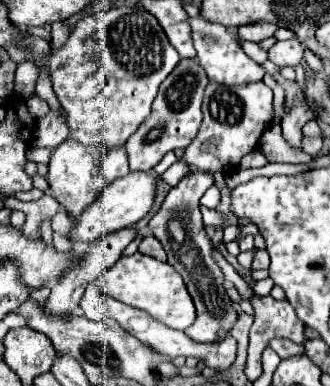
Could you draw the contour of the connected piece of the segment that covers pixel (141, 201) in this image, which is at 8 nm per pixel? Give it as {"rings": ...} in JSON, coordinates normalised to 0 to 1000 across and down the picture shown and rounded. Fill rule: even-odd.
{"rings":[[[461,440],[455,446],[394,446],[388,456],[358,461],[339,477],[321,477],[303,508],[285,518],[285,528],[267,534],[248,549],[248,560],[230,570],[224,596],[218,596],[218,622],[224,627],[285,627],[345,596],[406,585],[418,570],[430,570],[461,544],[473,487],[479,487],[479,461]]]}

